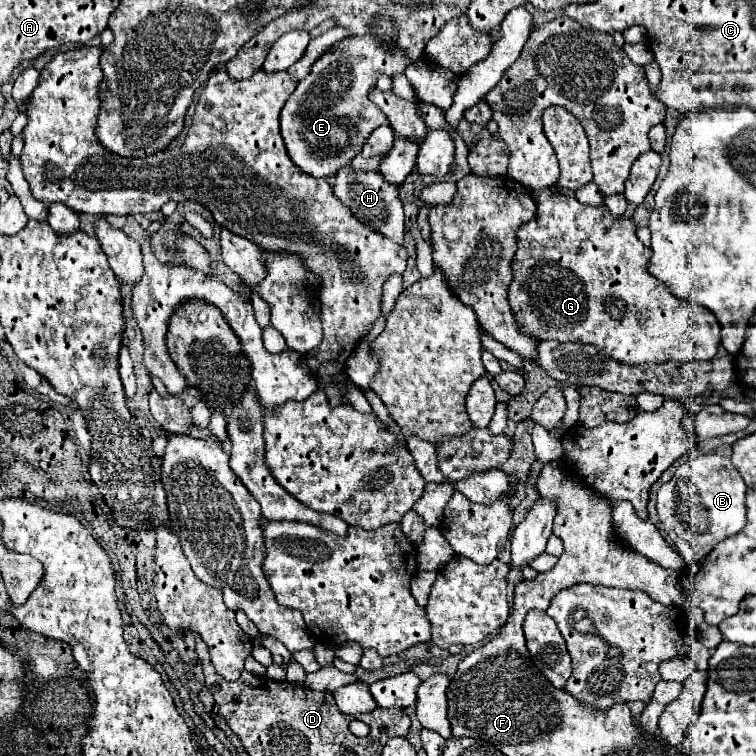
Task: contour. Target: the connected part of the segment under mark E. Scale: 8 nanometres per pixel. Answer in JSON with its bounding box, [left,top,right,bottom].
[280,17,410,179]

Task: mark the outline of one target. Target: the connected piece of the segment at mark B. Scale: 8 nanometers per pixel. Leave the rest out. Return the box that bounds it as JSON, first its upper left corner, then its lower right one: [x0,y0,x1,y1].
[656,453,746,563]

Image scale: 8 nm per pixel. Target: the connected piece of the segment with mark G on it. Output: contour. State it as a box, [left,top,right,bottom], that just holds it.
[508,187,720,365]

